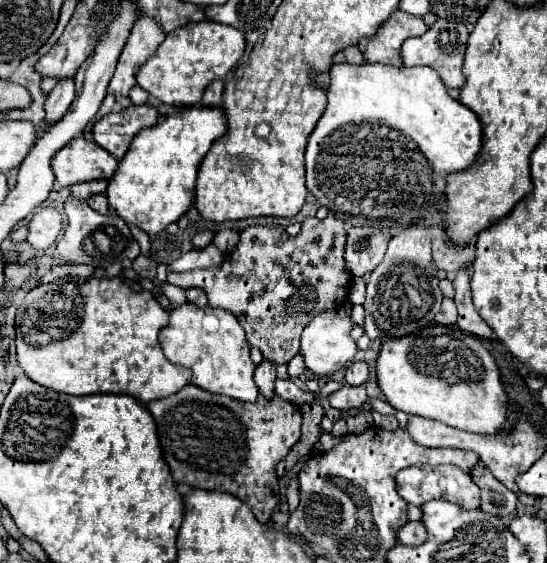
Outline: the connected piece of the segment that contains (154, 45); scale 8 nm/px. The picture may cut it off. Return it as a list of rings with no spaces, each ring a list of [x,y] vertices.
[[[140,17],[132,29],[130,39],[126,41],[122,55],[118,59],[116,73],[110,81],[112,93],[128,95],[128,91],[136,85],[136,73],[138,69],[152,57],[158,49],[158,45],[164,41],[166,33],[162,33],[162,27],[156,19]]]

